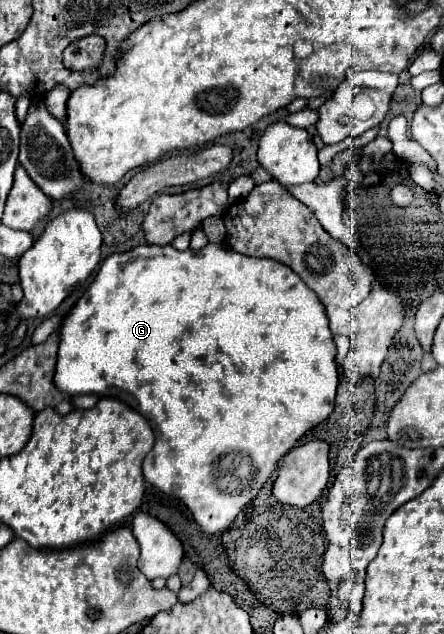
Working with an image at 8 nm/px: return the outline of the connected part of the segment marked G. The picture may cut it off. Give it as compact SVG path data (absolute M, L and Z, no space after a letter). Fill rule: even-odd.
M208 243L198 251L178 251L172 245L140 245L128 253L116 253L108 257L102 263L88 291L64 317L64 323L60 327L60 349L54 379L56 387L70 395L98 393L100 397L120 397L128 403L134 403L136 411L150 421L156 433L156 445L144 459L144 479L160 493L172 493L174 497L178 497L190 509L194 521L200 525L202 531L222 533L230 527L230 523L236 519L242 507L258 495L262 485L270 479L272 471L276 469L278 461L294 447L294 443L300 437L304 437L312 427L328 419L328 415L334 409L338 365L336 345L332 341L324 309L320 307L320 299L316 299L314 291L308 291L306 283L290 267L284 267L274 259L240 255L220 243ZM226 487L240 487L240 493L234 493L234 489Z

